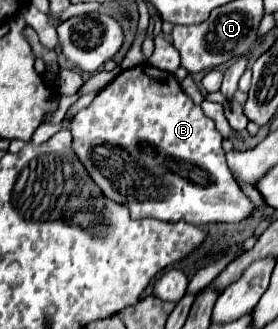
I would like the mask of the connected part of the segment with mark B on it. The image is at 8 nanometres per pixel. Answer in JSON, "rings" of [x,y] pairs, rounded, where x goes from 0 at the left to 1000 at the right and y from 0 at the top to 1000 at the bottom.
{"rings":[[[500,195],[500,201],[478,201],[464,213],[442,213],[399,255],[385,255],[349,292],[342,304],[277,340],[277,353],[263,359],[255,383],[248,383],[248,401],[263,407],[263,444],[270,450],[270,468],[284,474],[284,486],[299,492],[299,505],[313,511],[327,547],[342,547],[342,559],[363,571],[363,584],[392,602],[392,608],[414,608],[421,620],[450,620],[471,644],[471,663],[565,663],[565,669],[615,669],[615,675],[637,675],[637,669],[665,669],[665,675],[687,675],[687,681],[766,681],[766,675],[860,675],[874,663],[896,657],[896,644],[910,638],[910,620],[896,614],[896,602],[867,584],[867,571],[845,559],[845,541],[831,529],[831,517],[817,511],[817,492],[809,492],[809,462],[802,462],[802,419],[788,413],[781,389],[773,389],[773,371],[759,359],[745,359],[723,334],[723,322],[694,316],[694,304],[651,274],[637,237],[608,219],[586,219],[543,195]]]}

